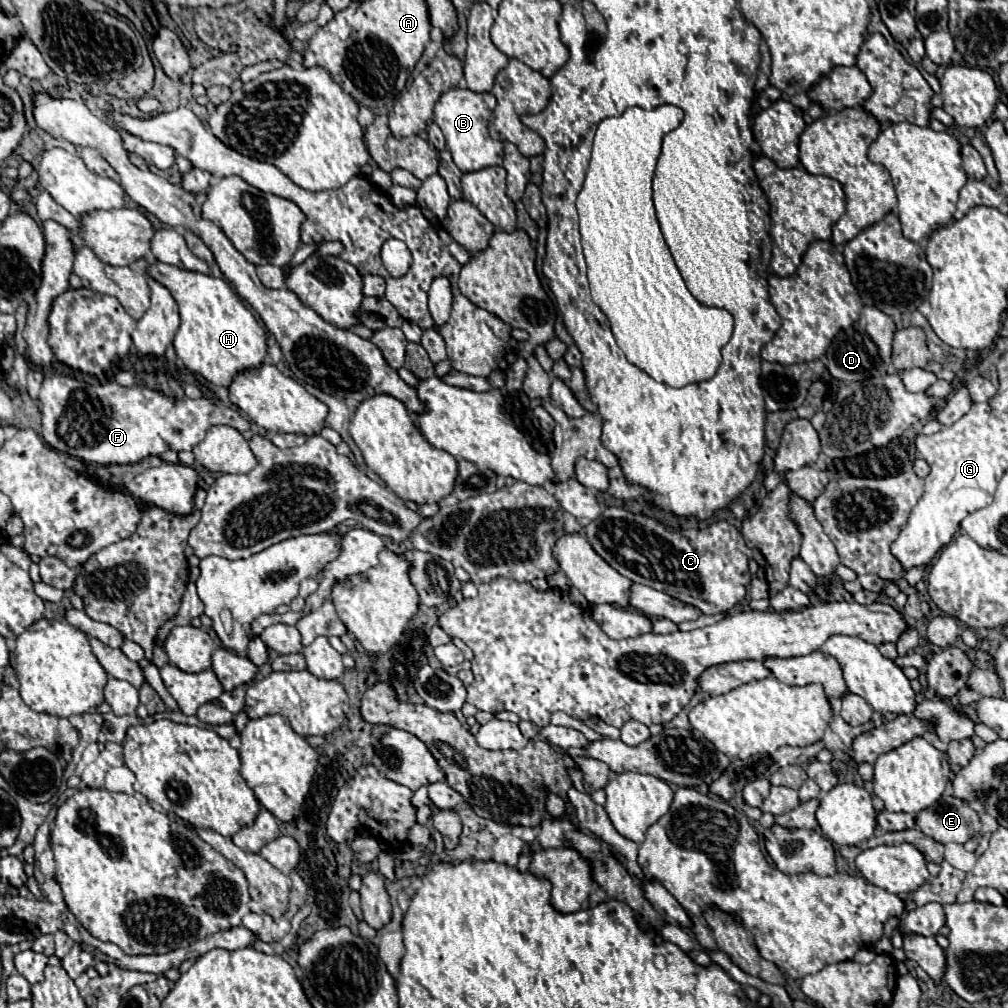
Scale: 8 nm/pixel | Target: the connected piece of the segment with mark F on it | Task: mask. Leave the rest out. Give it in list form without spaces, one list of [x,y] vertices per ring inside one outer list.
[[[51,375],[43,379],[41,393],[41,413],[43,413],[43,439],[57,451],[69,453],[87,463],[111,465],[111,463],[137,463],[149,455],[161,455],[167,449],[173,451],[193,451],[193,447],[205,437],[207,429],[213,425],[229,425],[237,431],[247,431],[249,421],[243,419],[235,409],[215,405],[205,397],[199,399],[175,399],[163,391],[149,389],[145,385],[123,387],[117,381],[107,381],[103,385],[89,385],[67,375]]]

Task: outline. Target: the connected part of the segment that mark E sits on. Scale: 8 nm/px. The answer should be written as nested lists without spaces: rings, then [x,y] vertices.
[[[951,785],[947,787],[947,791],[941,795],[941,799],[937,803],[933,803],[929,809],[921,811],[917,815],[917,827],[927,835],[933,837],[939,843],[967,843],[971,837],[981,837],[981,819],[977,815],[975,809],[971,809],[971,805],[959,797],[953,795]]]

